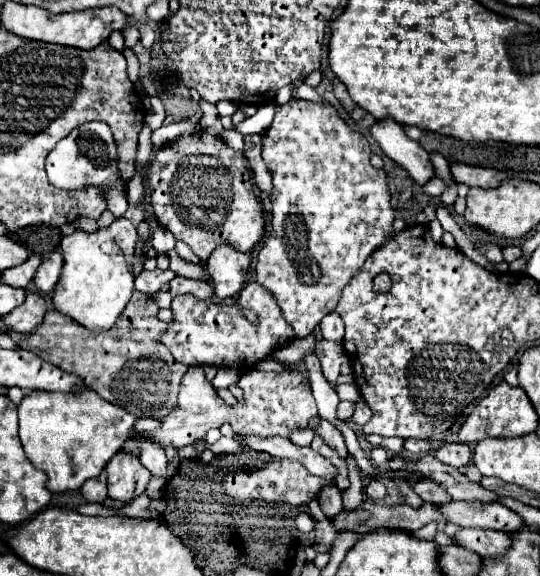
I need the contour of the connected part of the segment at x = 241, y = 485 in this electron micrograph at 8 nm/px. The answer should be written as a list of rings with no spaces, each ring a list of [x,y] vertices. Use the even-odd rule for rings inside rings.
[[[272,460],[262,468],[240,470],[236,474],[228,474],[224,480],[224,490],[236,502],[246,504],[252,500],[266,500],[266,502],[286,502],[292,506],[306,504],[310,498],[316,498],[320,488],[324,486],[324,478],[312,476],[300,462],[296,460]]]

